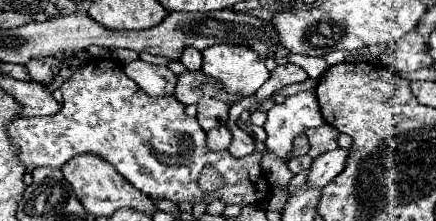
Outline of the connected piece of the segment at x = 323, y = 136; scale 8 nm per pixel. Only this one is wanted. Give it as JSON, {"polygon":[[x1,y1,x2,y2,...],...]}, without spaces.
{"polygon":[[322,125,322,127,316,127,316,129,306,129,304,135,308,137,310,141,310,151,308,155,312,159,316,159,318,155,322,153,328,153,332,149,336,149,336,141,338,141,338,131,330,125]]}

